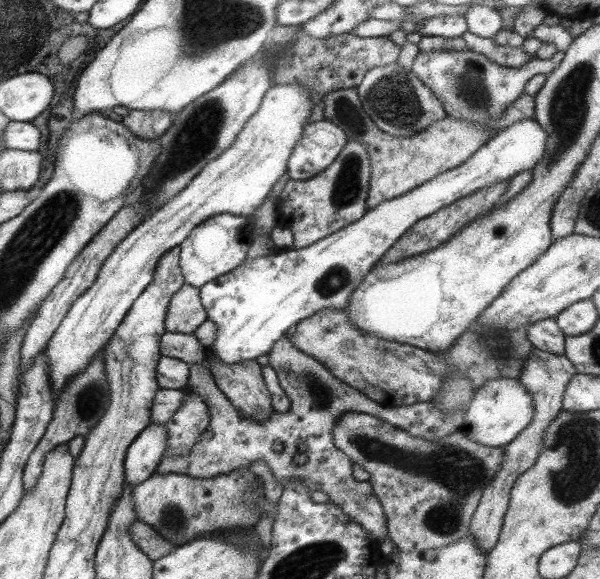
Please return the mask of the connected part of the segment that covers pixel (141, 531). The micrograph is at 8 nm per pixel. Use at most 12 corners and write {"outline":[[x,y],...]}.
{"outline":[[140,521],[128,528],[134,545],[152,562],[174,549]]}

